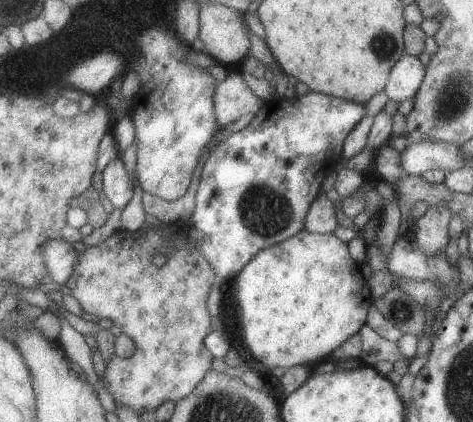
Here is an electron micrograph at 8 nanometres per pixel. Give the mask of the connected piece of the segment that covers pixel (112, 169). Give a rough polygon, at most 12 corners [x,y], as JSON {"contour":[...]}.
{"contour":[[120,155],[102,171],[104,195],[118,209],[133,183]]}

